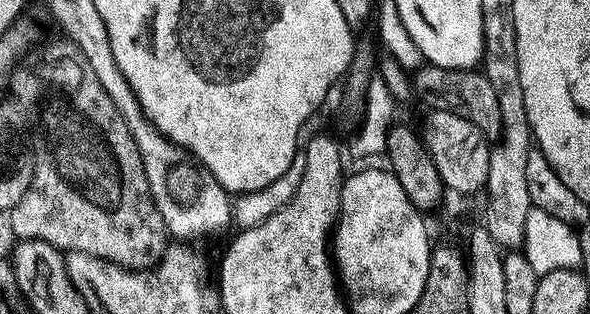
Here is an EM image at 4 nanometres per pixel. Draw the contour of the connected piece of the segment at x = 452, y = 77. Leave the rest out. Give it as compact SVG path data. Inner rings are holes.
M426 63L412 73L411 79L416 99L419 98L423 103L430 104L428 106L430 109L447 110L467 118L467 122L474 124L490 142L500 137L499 102L495 99L495 90L491 87L491 82L487 82L484 71L467 68L453 70Z

